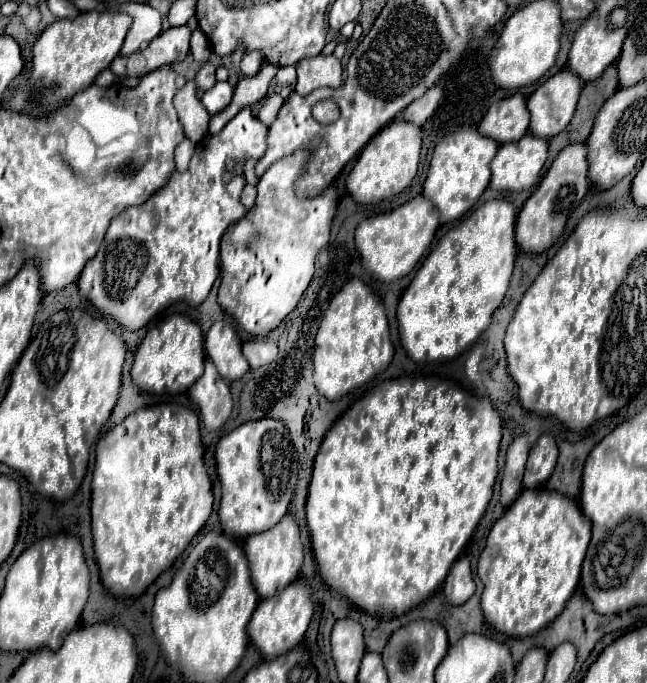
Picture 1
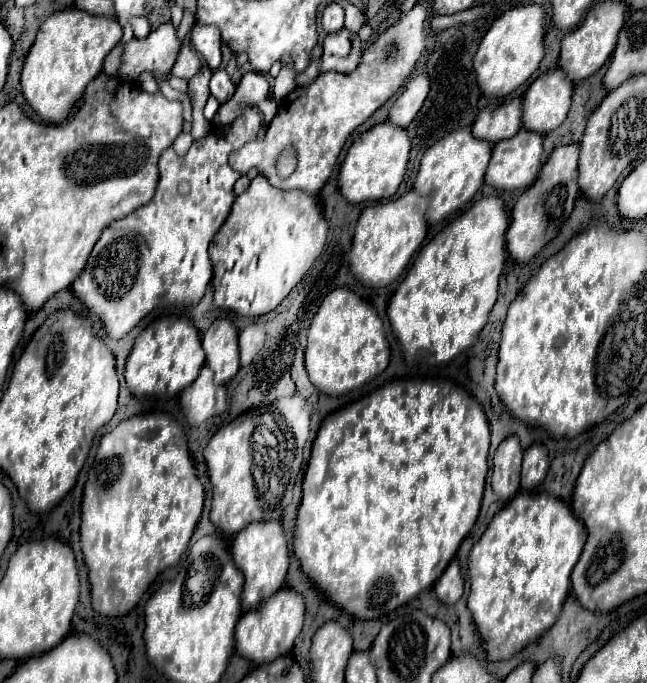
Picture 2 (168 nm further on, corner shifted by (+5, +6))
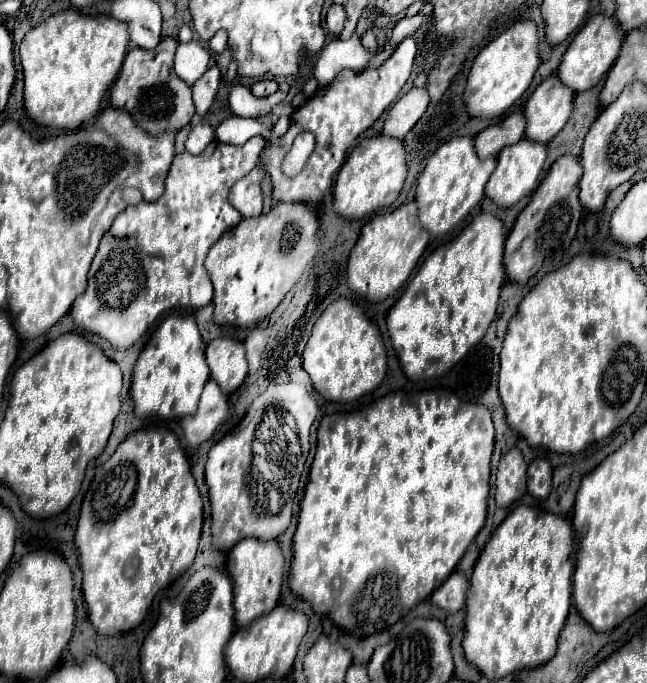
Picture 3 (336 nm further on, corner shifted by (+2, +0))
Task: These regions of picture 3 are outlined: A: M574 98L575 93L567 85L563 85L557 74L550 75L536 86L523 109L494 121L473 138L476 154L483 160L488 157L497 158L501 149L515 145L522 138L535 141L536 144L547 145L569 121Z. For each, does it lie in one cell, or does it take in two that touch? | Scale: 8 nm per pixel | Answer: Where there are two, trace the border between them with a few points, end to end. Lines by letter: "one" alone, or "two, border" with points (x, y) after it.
A: two, border (521, 109), (525, 119), (525, 137)

